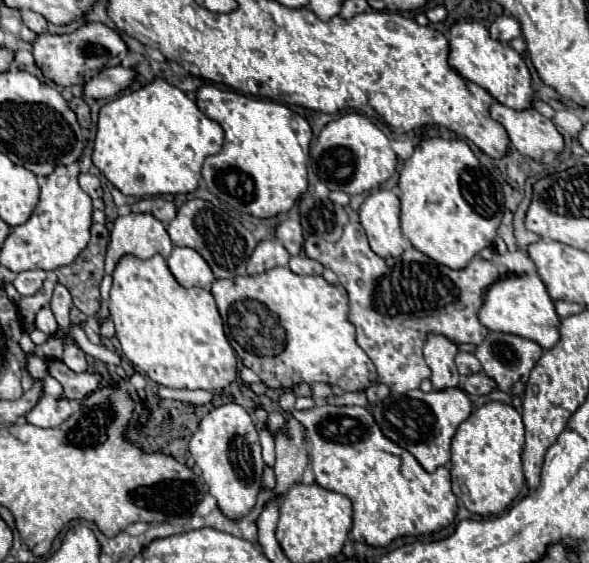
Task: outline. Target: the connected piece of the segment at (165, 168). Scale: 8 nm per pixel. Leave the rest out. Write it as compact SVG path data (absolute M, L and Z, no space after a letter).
M158 78L100 108L92 162L126 196L188 194L198 188L204 158L218 154L222 144L220 124L204 116L182 90Z

